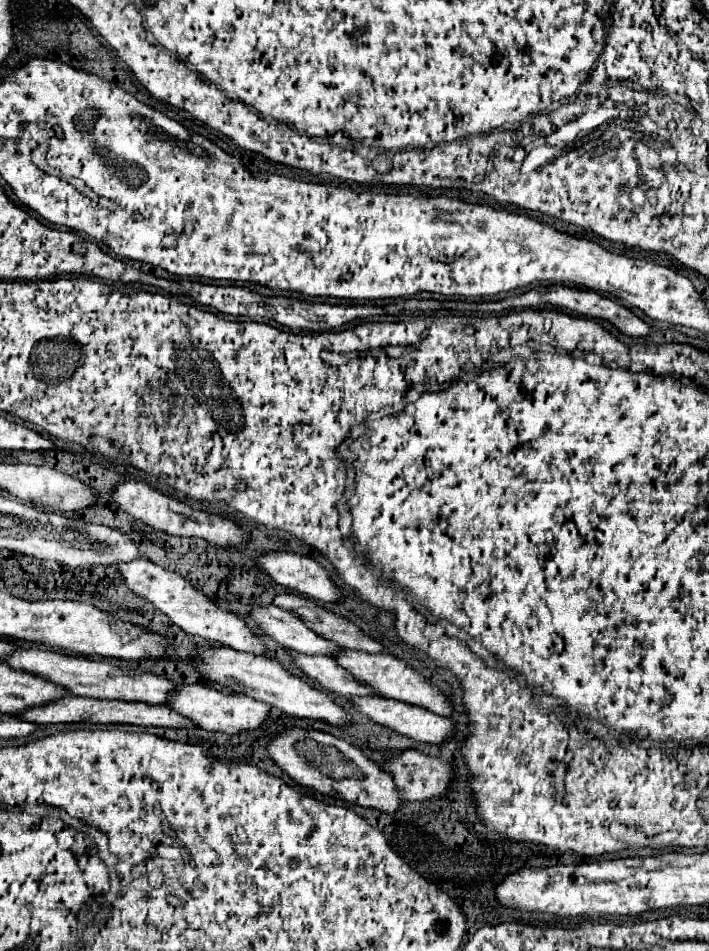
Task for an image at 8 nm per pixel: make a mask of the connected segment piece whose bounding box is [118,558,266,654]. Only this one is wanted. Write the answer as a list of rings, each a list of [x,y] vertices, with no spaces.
[[[134,558],[132,562],[118,562],[118,570],[126,582],[126,586],[136,594],[152,602],[158,610],[162,610],[176,626],[180,626],[184,632],[202,636],[206,640],[216,640],[224,646],[252,652],[252,654],[264,654],[266,644],[252,634],[252,630],[246,626],[246,622],[218,606],[214,606],[200,590],[196,590],[188,580],[184,580],[178,572],[170,572],[162,566],[156,566],[148,558]]]

